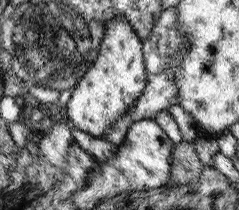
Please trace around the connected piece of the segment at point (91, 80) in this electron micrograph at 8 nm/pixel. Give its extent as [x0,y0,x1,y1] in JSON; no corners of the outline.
[66,16,146,138]

